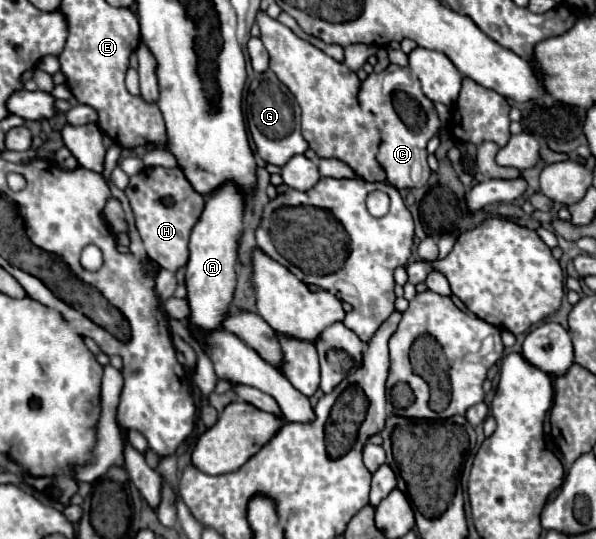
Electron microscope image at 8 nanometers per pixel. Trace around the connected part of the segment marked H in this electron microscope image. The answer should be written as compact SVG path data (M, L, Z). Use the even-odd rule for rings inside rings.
M165 167L143 169L139 175L133 175L129 179L125 195L129 197L129 203L131 203L131 209L135 215L135 227L145 243L149 257L161 269L175 273L189 259L189 251L187 251L189 235L203 211L205 197L201 193L193 191L193 185L185 179L185 175L179 167L175 167L175 169L165 169ZM163 197L171 197L173 205L171 207L163 205L159 201Z

